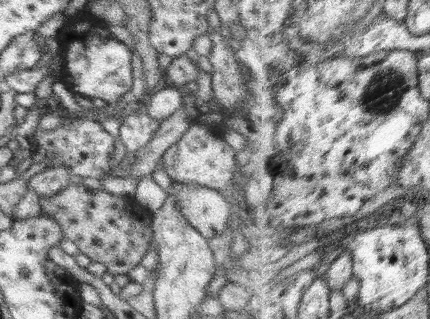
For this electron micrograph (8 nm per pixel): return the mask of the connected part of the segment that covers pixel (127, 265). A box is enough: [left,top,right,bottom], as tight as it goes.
[41,183,152,274]

